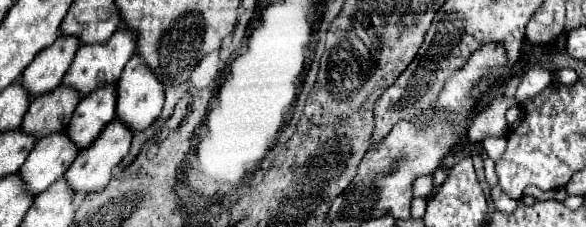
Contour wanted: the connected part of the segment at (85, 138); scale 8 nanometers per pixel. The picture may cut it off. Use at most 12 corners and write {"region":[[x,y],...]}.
{"region":[[114,85],[82,97],[66,127],[84,151],[114,119]]}

